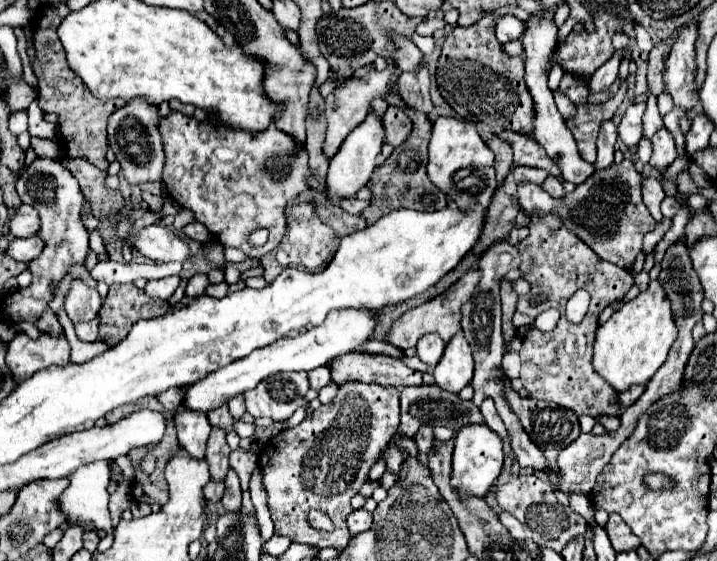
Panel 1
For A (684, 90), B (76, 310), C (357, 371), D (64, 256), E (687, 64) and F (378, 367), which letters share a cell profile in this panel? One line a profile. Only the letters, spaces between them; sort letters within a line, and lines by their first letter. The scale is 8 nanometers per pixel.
A E
B
C F
D

